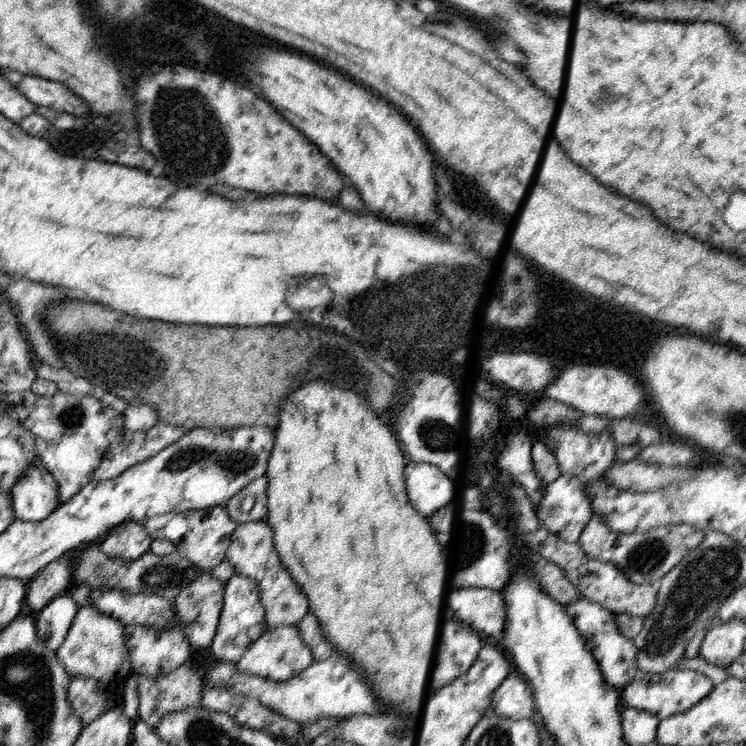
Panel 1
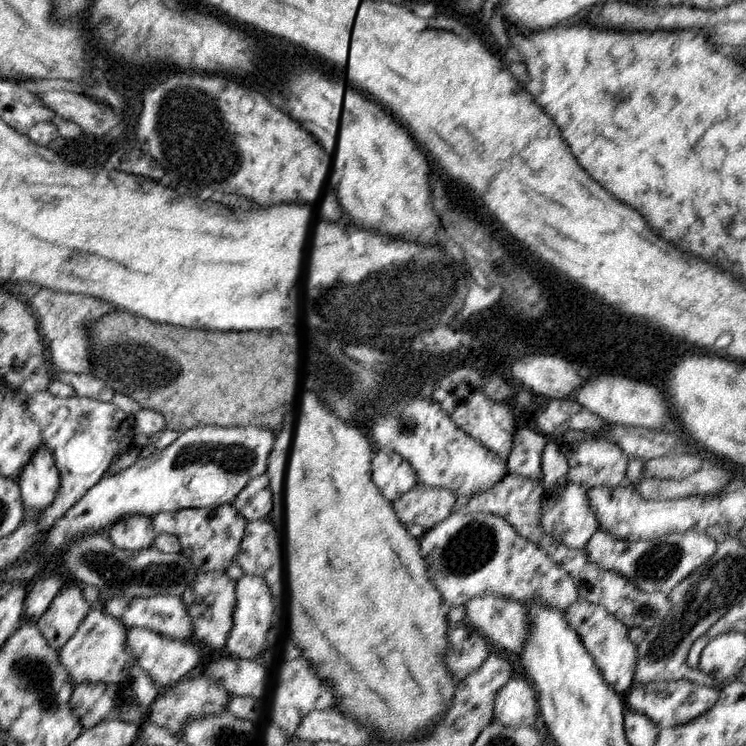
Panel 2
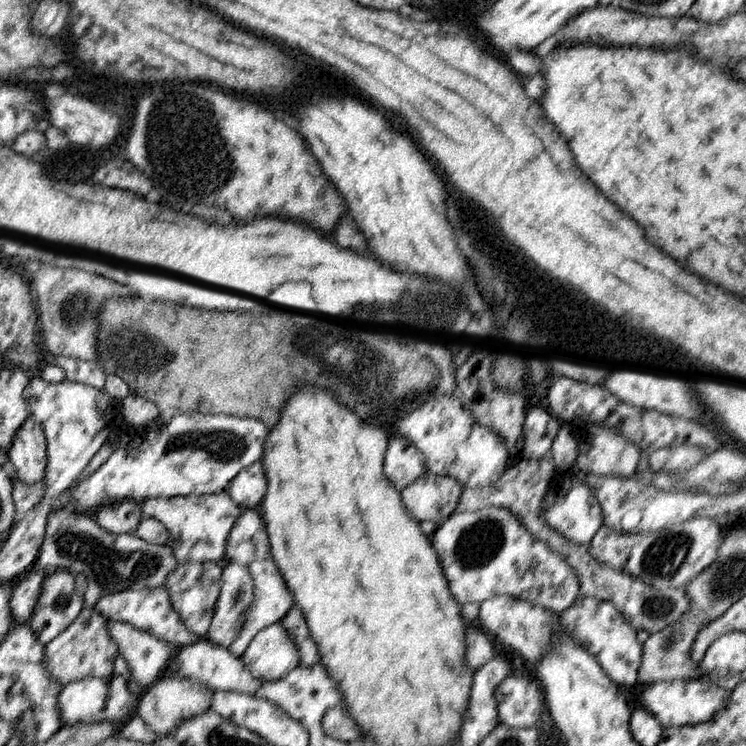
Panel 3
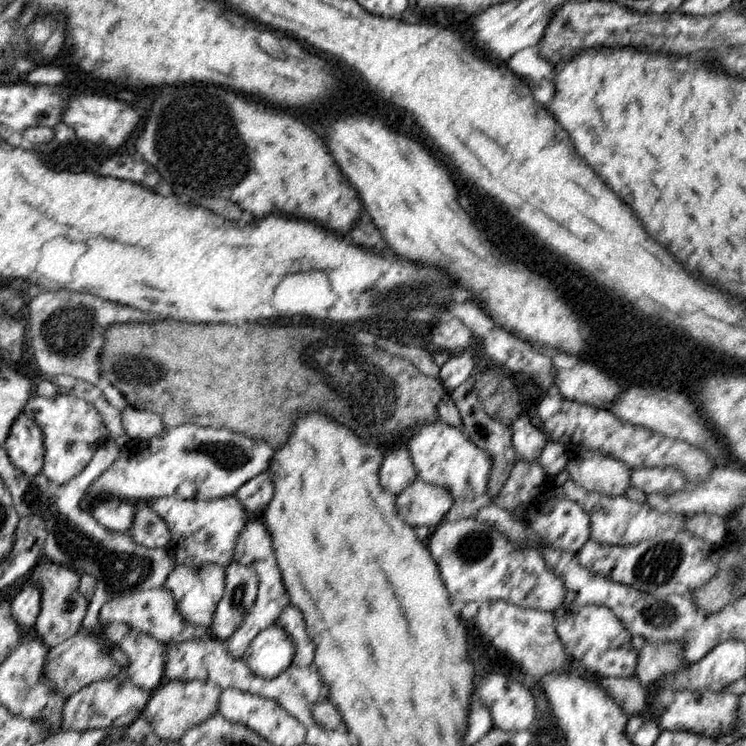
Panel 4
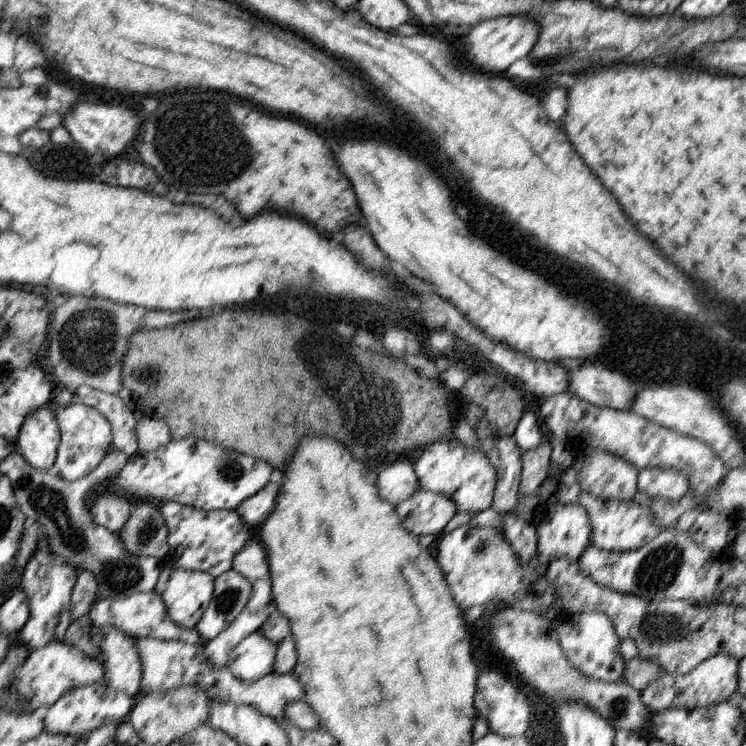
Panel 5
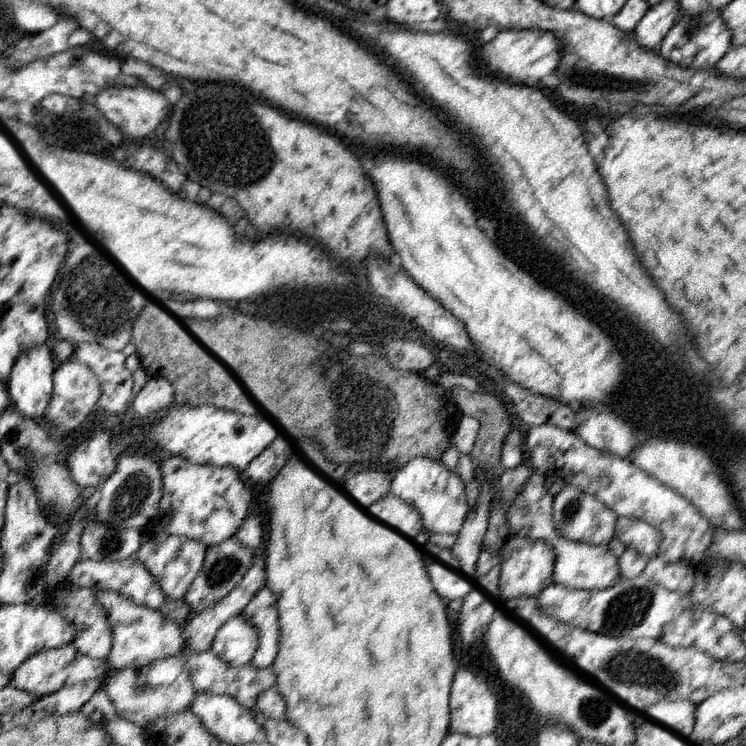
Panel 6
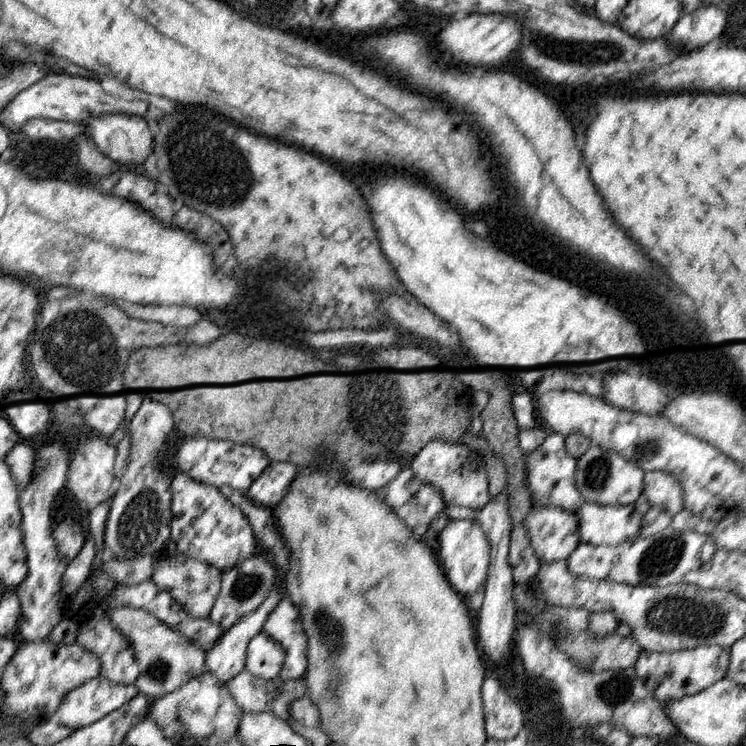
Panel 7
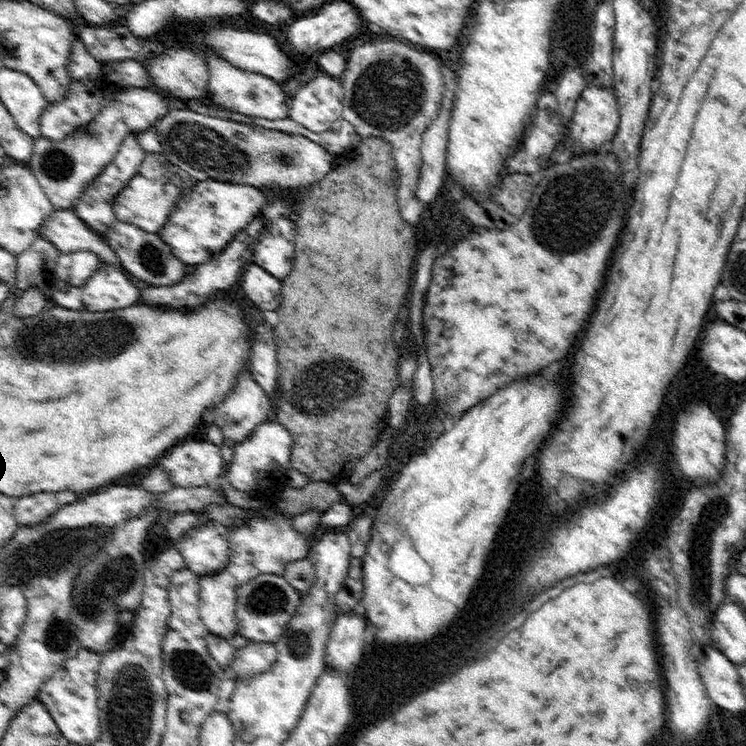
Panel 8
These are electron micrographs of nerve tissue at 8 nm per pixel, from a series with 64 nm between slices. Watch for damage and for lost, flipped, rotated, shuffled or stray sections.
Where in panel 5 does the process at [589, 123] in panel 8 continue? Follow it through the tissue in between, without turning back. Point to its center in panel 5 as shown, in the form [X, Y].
[105, 128]

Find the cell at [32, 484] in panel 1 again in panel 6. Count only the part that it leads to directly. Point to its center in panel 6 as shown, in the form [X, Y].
[30, 386]

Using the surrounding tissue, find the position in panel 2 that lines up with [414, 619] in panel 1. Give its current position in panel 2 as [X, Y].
[388, 614]

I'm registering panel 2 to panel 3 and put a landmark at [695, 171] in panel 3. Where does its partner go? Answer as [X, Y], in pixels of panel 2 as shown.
[692, 161]

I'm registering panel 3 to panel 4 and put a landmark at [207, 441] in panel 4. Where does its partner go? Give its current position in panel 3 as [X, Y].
[207, 431]

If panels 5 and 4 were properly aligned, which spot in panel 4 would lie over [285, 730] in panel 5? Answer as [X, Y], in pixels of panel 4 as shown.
[301, 728]

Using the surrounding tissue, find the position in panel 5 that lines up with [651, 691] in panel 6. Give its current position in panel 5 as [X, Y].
[689, 654]

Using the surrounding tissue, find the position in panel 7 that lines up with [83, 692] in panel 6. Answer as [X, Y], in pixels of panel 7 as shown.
[123, 720]

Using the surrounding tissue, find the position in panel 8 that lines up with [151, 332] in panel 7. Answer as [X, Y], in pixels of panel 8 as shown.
[413, 157]

